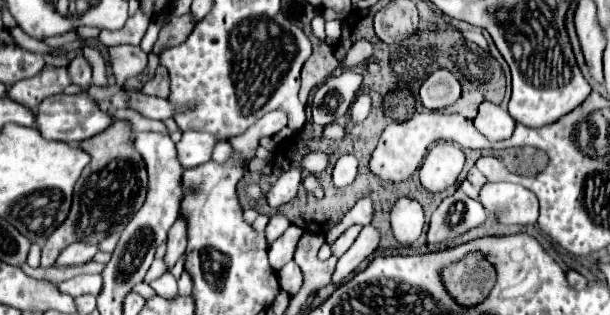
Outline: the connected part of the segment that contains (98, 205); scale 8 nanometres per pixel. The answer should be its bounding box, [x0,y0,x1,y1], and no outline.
[40,120,148,268]

